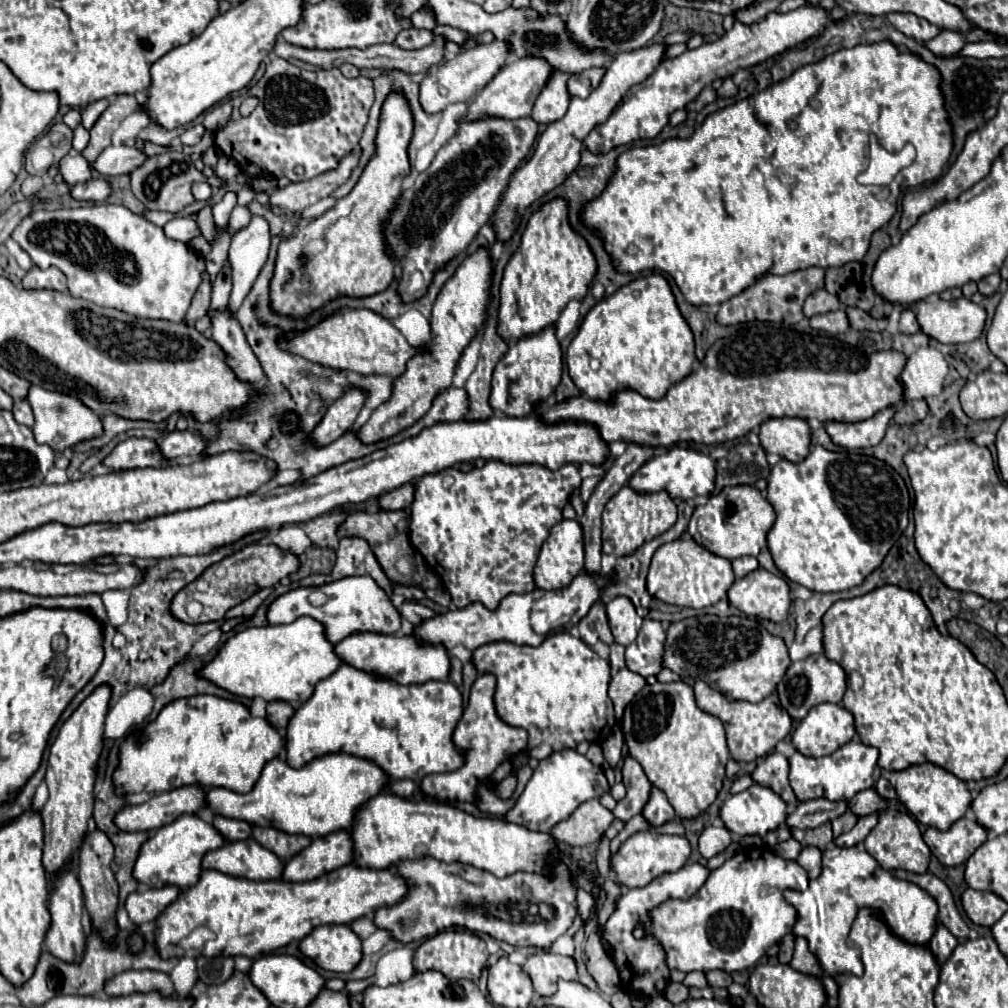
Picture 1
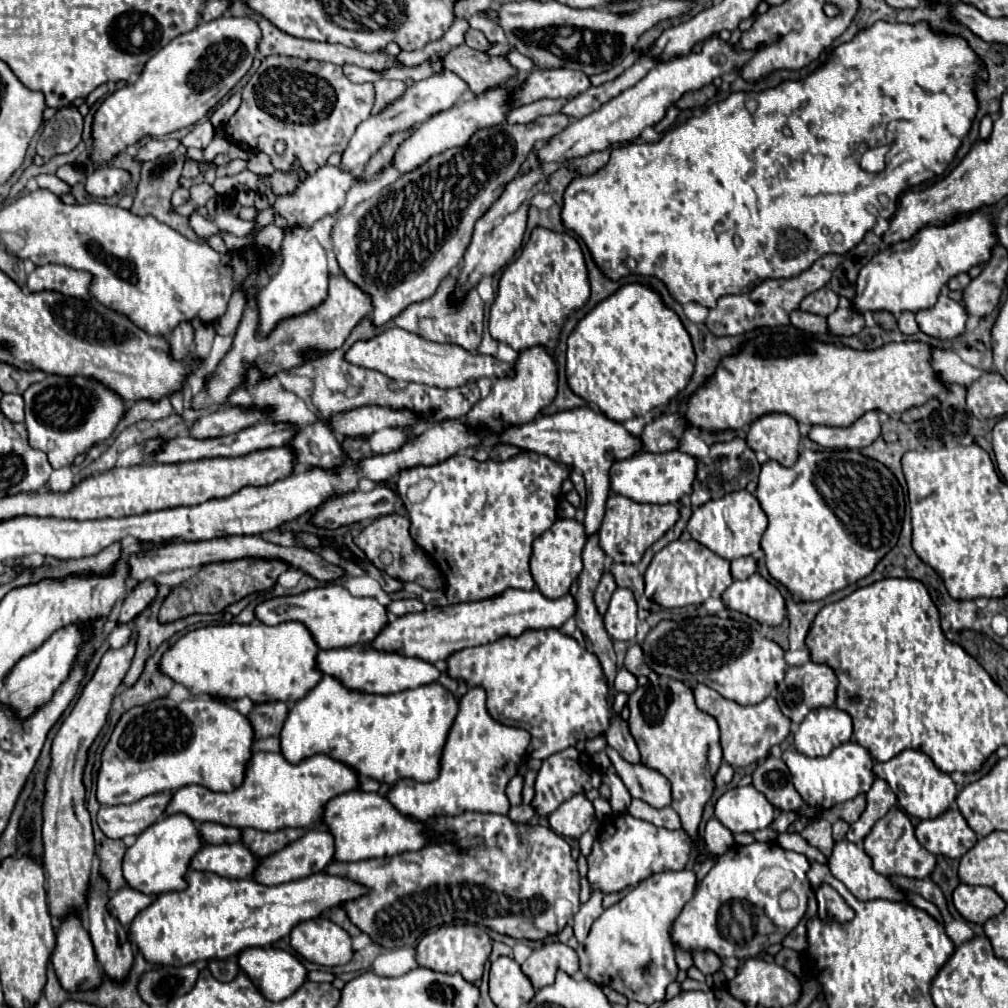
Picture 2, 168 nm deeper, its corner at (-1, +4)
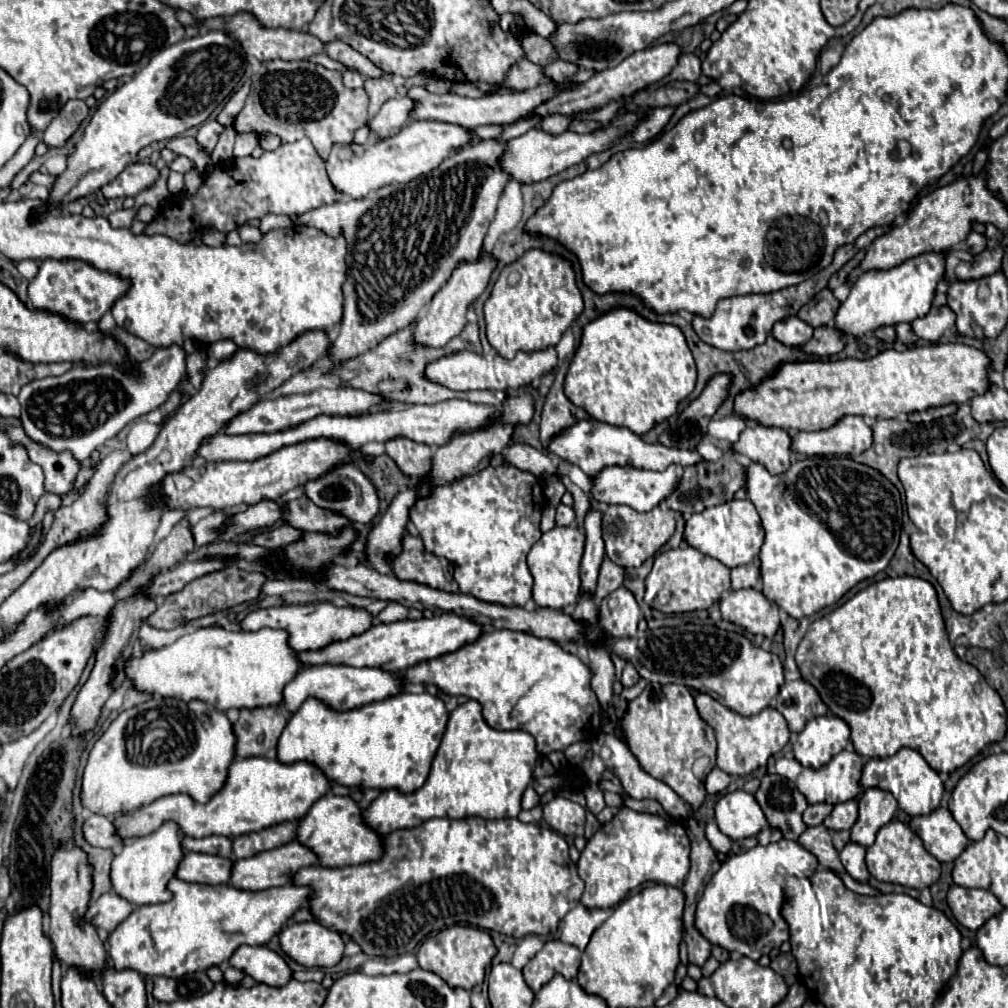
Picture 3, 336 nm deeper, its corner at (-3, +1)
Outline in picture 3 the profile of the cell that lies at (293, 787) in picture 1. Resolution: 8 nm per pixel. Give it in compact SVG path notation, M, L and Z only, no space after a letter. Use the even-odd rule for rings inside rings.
M245 758L233 760L225 778L223 788L207 802L199 804L187 794L171 794L157 798L155 802L137 808L135 812L121 814L113 818L115 832L121 840L141 838L155 832L163 822L173 820L185 836L241 836L249 832L263 830L267 826L279 822L297 822L305 816L315 800L319 800L329 790L329 780L325 774L309 764L309 762L295 762L295 764L281 764L277 760L267 758Z

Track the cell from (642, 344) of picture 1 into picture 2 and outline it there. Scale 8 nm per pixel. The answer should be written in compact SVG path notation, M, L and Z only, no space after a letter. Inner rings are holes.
M643 283L623 285L623 287L617 289L613 295L609 295L607 299L603 299L593 311L589 311L589 313L577 323L575 331L573 331L573 333L569 335L569 339L567 339L567 383L569 383L569 387L571 387L579 397L583 397L585 401L599 405L599 409L601 409L609 419L619 421L619 423L623 423L623 421L627 421L627 419L633 419L633 417L639 417L639 415L645 415L645 413L651 411L653 407L659 407L659 405L669 403L669 401L671 401L679 391L683 391L685 385L689 383L689 379L691 379L691 375L693 375L693 365L695 365L695 351L693 351L693 345L691 345L691 337L689 337L687 329L683 327L681 319L677 317L677 313L675 313L673 309L669 309L669 307L663 303L661 295L659 295L655 289L651 289L649 285L643 285Z

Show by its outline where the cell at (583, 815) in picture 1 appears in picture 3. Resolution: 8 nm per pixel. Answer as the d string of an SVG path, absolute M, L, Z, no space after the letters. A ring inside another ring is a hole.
M555 796L543 806L543 820L563 836L577 834L577 830L585 824L585 808L567 798Z

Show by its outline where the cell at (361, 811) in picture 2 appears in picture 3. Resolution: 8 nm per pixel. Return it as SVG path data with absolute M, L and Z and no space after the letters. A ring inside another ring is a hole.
M335 794L321 796L297 822L297 842L313 850L317 854L319 864L327 868L343 868L373 862L383 852L381 836L363 824L361 808L349 796L335 796Z

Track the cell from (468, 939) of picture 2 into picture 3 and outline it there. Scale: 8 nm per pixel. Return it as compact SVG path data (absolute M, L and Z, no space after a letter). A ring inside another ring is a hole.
M455 924L426 938L417 950L417 960L423 970L435 972L441 976L451 988L471 990L477 984L483 984L485 968L491 964L497 948L491 935L477 927Z

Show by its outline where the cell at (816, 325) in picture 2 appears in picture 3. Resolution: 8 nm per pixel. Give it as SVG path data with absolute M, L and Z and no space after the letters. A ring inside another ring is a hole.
M789 316L785 320L779 320L773 326L771 334L775 336L775 340L779 340L785 346L801 346L813 336L813 328L809 324L805 324L803 320Z

